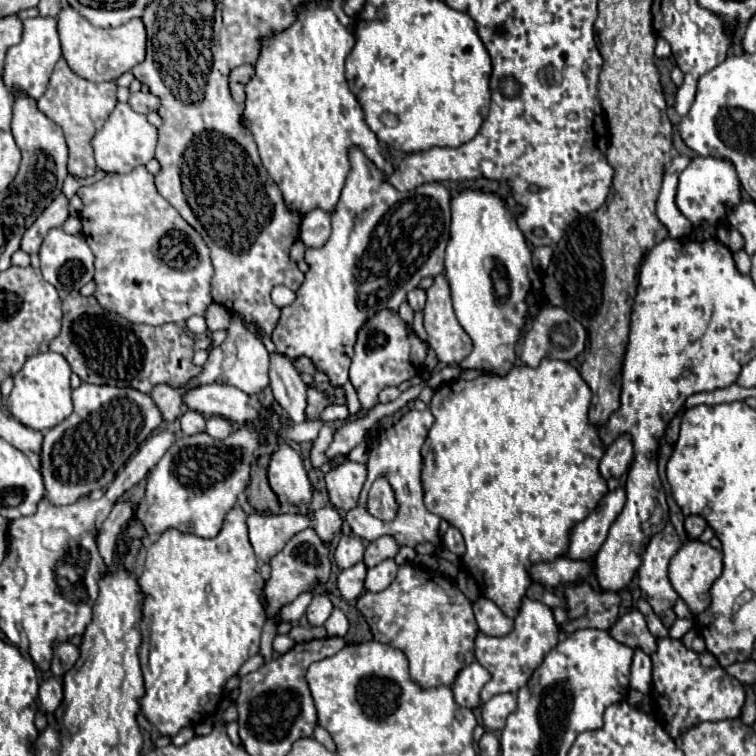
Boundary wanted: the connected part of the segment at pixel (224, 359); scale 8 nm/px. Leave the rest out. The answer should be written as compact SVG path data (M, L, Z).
M235 316L231 318L231 326L225 342L209 352L203 370L199 372L199 376L189 380L185 388L193 388L193 384L213 384L213 382L235 386L247 394L259 394L269 386L269 352L265 350L263 342L255 338Z

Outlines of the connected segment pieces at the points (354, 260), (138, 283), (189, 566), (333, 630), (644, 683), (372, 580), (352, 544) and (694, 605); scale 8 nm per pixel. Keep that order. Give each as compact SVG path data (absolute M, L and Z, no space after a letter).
M351 150L351 174L341 192L339 204L331 216L331 236L321 248L307 248L304 260L309 264L305 282L297 290L297 300L281 308L281 318L271 334L277 350L289 360L307 356L319 372L325 372L333 386L349 382L349 364L357 330L369 318L369 312L381 308L397 310L407 292L417 288L421 278L443 272L443 256L449 242L449 200L451 194L443 184L431 182L413 192L399 192L381 180L381 172L359 150Z
M145 166L129 174L107 174L105 178L77 190L83 200L81 236L95 254L95 298L107 312L117 312L133 324L161 326L167 322L185 324L193 314L203 316L205 308L213 302L209 288L213 278L213 264L209 248L203 238L179 216L179 212L157 192L153 176Z
M235 504L227 516L225 516L225 522L223 522L223 528L221 532L211 538L211 540L205 540L205 538L199 538L199 536L193 536L193 534L181 534L179 530L165 530L147 550L145 550L145 564L143 564L143 570L137 578L139 582L139 588L141 588L141 594L145 596L144 604L142 608L142 619L140 629L142 633L142 644L139 648L139 659L143 678L145 682L145 694L141 696L139 704L141 704L141 712L145 714L145 718L157 726L157 730L163 734L163 736L175 736L179 730L183 728L191 728L191 726L197 726L201 724L203 720L207 720L211 714L217 712L221 700L223 700L223 690L225 690L225 684L231 676L237 674L237 670L241 668L243 662L247 662L251 656L255 656L259 652L259 638L261 638L261 628L265 624L265 608L259 600L261 596L261 590L263 590L263 578L259 574L259 568L257 568L257 558L253 556L253 548L249 544L249 538L247 538L247 526L245 526L245 518L247 514L241 510L239 504Z
M335 608L331 612L329 620L325 622L325 630L329 636L345 636L347 634L347 618L339 608Z
M635 650L635 658L631 664L631 680L633 690L651 692L651 658L641 650Z
M383 560L381 564L367 570L365 590L369 592L385 590L395 580L395 574L397 574L397 564L393 560Z
M341 536L339 544L335 546L335 552L333 552L337 568L345 570L345 568L351 568L353 564L361 562L363 550L365 550L365 546L357 536Z
M701 540L685 542L669 562L671 586L689 604L693 614L699 614L709 606L709 588L717 580L717 576L721 576L721 572L723 572L723 556L721 556L721 552L715 550L711 544L705 544Z

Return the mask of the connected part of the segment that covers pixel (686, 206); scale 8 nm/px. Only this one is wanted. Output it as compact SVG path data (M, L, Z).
M695 156L689 166L679 174L677 186L677 208L689 218L689 222L697 226L719 226L729 208L737 208L741 202L741 184L733 164L725 158L703 158Z

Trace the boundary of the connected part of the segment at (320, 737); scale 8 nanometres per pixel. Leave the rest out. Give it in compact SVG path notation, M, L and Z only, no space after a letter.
M317 726L317 728L315 728L313 738L315 738L317 742L321 742L329 752L335 752L335 742L333 742L333 738L331 738L331 736L329 736L329 732L327 732L327 730L323 730L321 726Z

